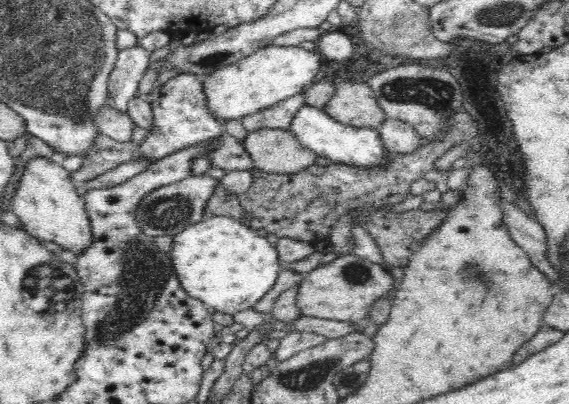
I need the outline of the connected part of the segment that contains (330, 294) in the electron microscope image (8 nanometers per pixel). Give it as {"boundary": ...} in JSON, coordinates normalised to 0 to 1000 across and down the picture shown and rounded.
{"boundary":[[[624,626],[603,629],[536,681],[525,715],[522,762],[533,782],[605,797],[631,795],[649,782],[661,743],[682,740],[682,725],[694,715],[684,666],[682,658],[652,651]]]}

